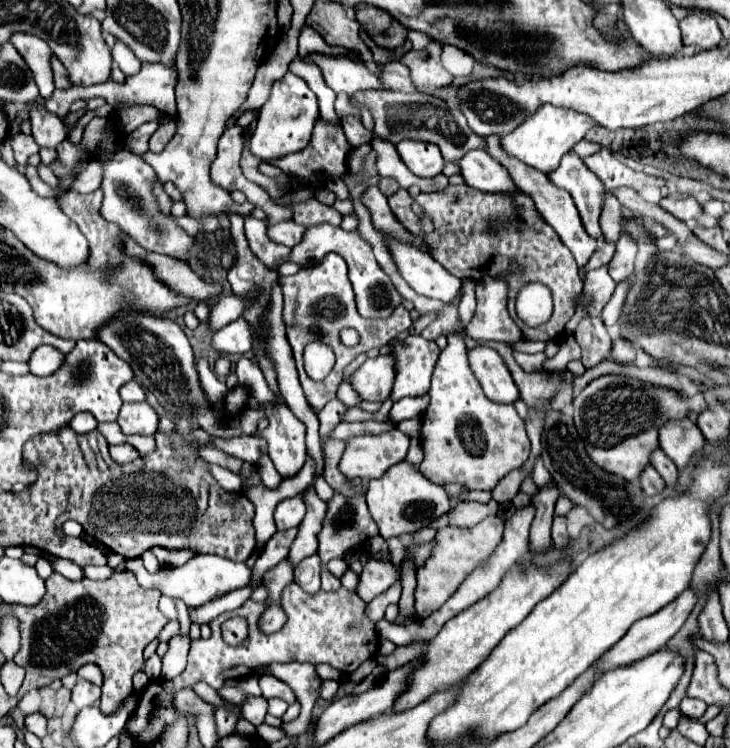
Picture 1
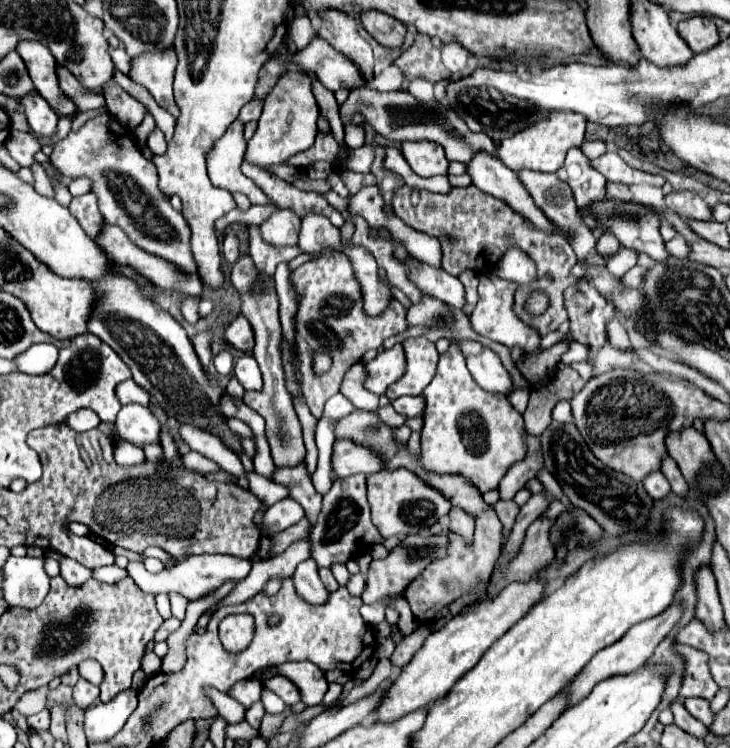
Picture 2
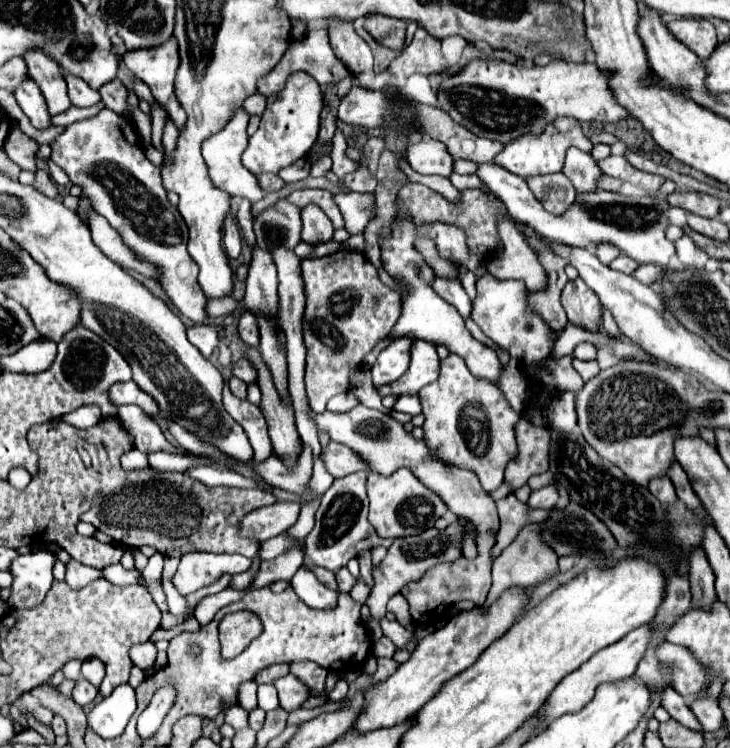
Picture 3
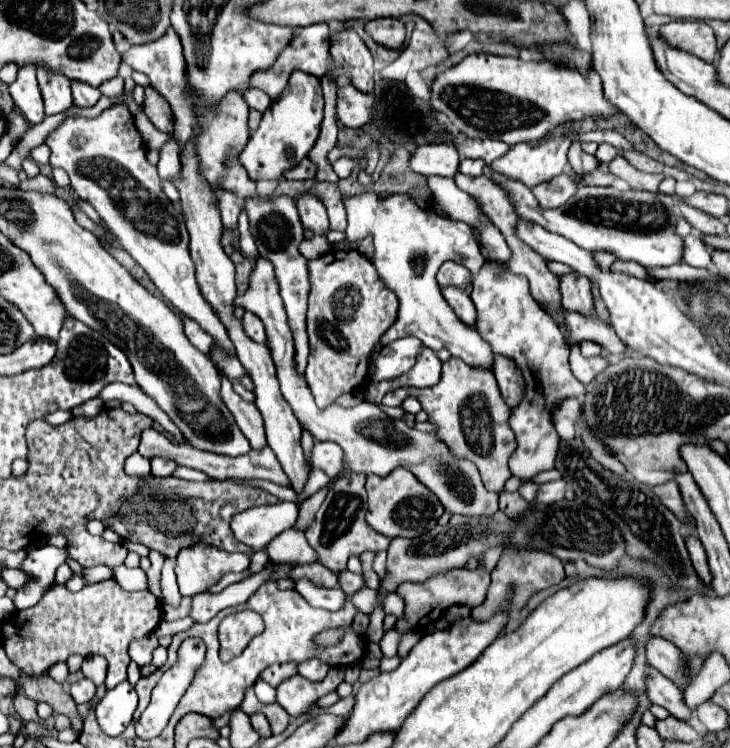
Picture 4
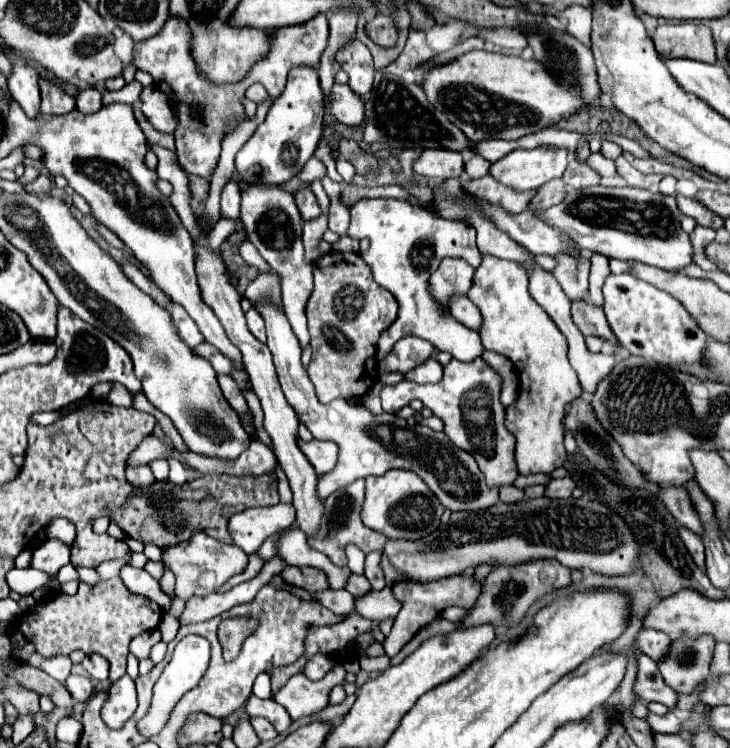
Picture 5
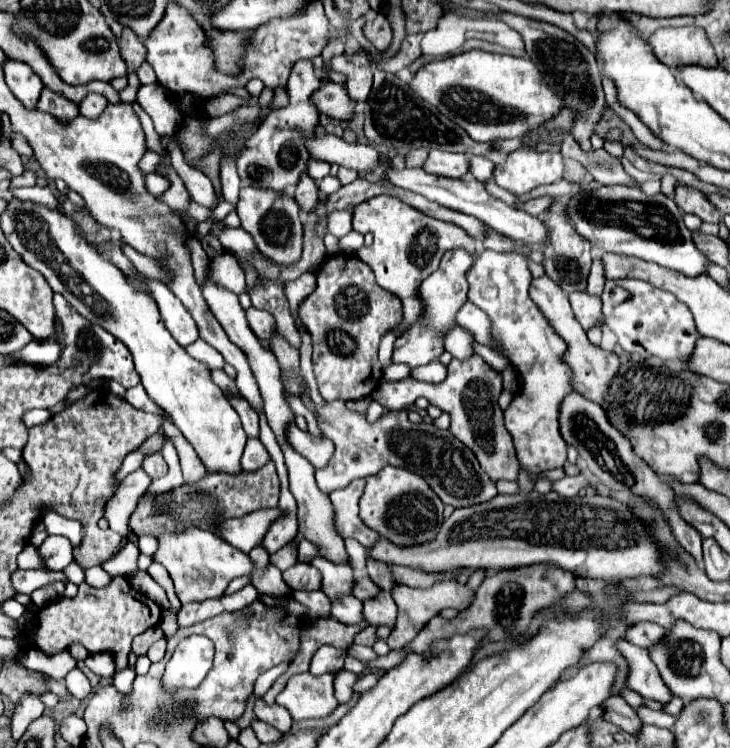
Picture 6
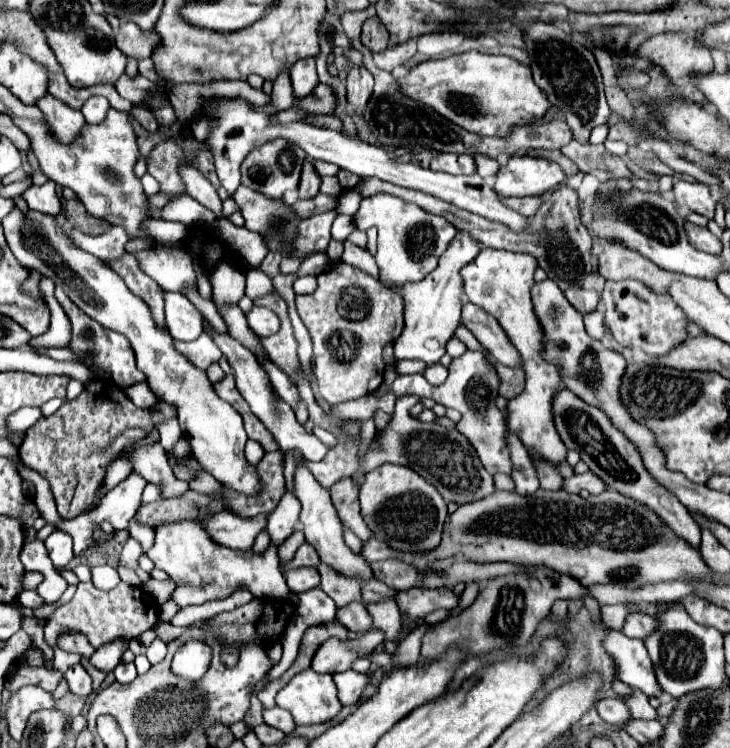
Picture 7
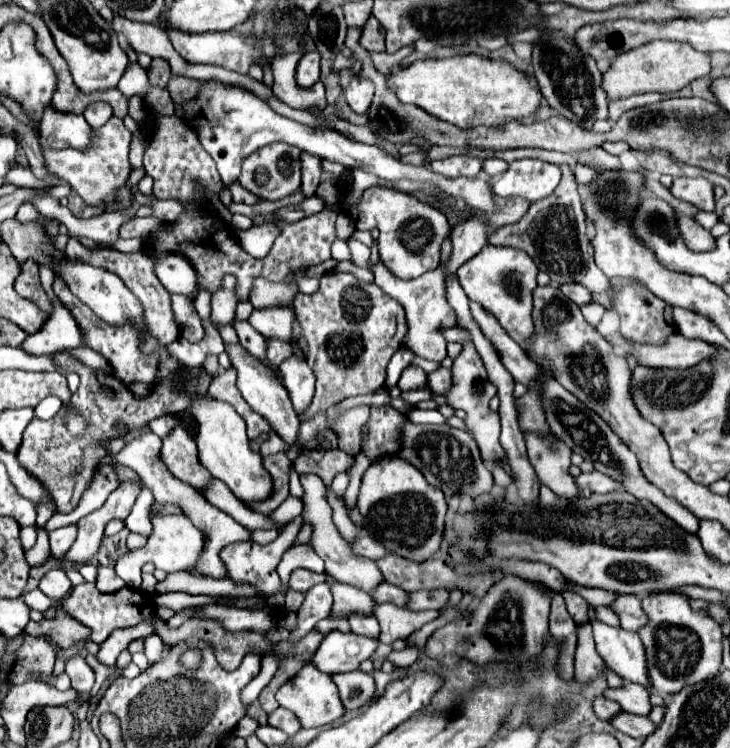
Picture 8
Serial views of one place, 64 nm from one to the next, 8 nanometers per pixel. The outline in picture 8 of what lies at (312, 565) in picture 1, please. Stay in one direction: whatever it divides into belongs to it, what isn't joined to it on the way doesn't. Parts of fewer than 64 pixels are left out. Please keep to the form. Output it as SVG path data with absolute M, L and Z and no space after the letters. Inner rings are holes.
M354 614L350 616L350 630L356 632L356 634L362 634L362 636L368 636L372 640L378 640L380 638L380 626L376 624L376 618L374 616L362 616L362 614Z

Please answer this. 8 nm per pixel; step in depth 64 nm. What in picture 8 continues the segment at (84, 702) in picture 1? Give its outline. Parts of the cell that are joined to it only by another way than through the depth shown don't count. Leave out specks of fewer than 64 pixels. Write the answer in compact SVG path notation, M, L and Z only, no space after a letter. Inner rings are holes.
M72 656L66 662L66 674L72 680L72 688L78 690L80 694L88 694L94 686L94 670L86 664L86 660L82 656Z

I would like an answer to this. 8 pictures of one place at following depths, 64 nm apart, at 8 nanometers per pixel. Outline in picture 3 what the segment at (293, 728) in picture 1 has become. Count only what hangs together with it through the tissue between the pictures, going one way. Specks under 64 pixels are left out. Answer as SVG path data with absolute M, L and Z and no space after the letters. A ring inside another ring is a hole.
M292 662L290 672L304 680L312 688L314 696L324 694L324 680L328 674L326 668L320 668L316 662Z

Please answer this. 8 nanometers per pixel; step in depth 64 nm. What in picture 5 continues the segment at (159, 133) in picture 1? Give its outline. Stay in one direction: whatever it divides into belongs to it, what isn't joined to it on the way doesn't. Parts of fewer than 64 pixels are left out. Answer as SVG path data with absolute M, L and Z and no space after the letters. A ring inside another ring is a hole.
M152 84L142 90L140 98L142 98L142 112L150 124L158 132L173 134L177 126L177 117L172 104L166 100L168 96L158 86Z

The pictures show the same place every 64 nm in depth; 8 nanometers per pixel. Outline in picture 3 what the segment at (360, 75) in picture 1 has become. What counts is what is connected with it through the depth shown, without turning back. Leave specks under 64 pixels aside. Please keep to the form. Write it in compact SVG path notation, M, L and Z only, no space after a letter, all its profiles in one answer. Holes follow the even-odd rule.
M322 28L322 30L308 30L304 34L304 38L298 38L298 40L292 40L292 44L288 46L288 52L284 52L280 64L276 64L276 68L272 68L272 72L268 72L266 76L262 76L258 80L258 92L262 94L268 94L268 96L274 96L276 92L280 92L280 88L284 88L288 76L296 70L304 70L308 72L310 76L314 76L318 80L320 86L326 86L326 84L336 84L338 80L342 80L344 76L348 76L348 70L346 66L334 56L332 48L330 48L330 42L328 42L328 30Z

